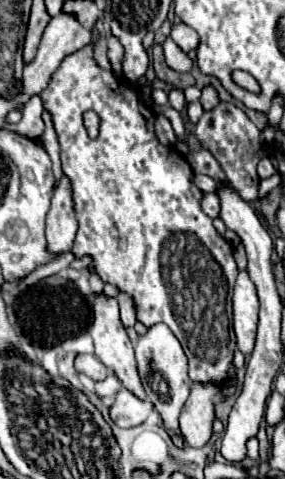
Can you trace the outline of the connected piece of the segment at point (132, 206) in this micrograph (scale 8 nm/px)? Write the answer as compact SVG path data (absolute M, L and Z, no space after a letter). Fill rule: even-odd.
M87 44L83 50L77 50L75 54L69 54L67 58L63 58L59 70L51 76L51 82L47 84L47 90L43 90L41 98L43 98L43 106L45 110L51 114L53 118L53 126L55 132L59 136L59 144L61 144L61 162L63 162L63 174L69 178L71 182L71 192L73 192L73 202L75 202L75 216L79 222L79 230L73 242L73 254L75 258L83 258L89 256L91 264L89 270L95 272L105 284L113 284L119 288L119 292L125 292L127 296L133 298L135 302L135 310L137 310L137 320L141 324L145 324L147 328L163 322L171 328L171 332L177 336L177 340L181 342L185 356L189 360L189 378L193 382L199 384L215 384L221 388L221 396L223 398L231 398L237 390L237 374L233 368L233 352L237 350L237 342L235 342L235 334L231 334L233 330L233 308L231 308L231 298L233 298L233 284L237 278L237 264L233 258L233 246L215 230L213 220L201 210L201 196L203 192L193 184L193 170L187 164L187 160L177 152L175 146L163 146L153 130L155 124L155 114L153 110L145 104L145 100L141 98L139 90L135 88L135 94L121 94L121 78L117 78L111 70L103 70L95 58L93 58L93 44ZM85 110L95 110L101 118L101 126L99 126L99 136L95 140L91 140L87 136L87 130L83 128L83 118L81 114Z

